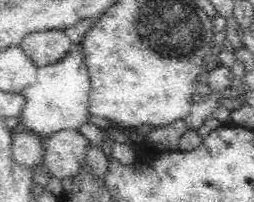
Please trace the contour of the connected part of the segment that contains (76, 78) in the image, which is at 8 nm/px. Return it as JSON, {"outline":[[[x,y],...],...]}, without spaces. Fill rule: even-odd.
{"outline":[[[82,42],[76,43],[56,63],[47,63],[37,67],[37,76],[33,84],[24,91],[26,105],[19,121],[33,133],[48,138],[61,130],[76,130],[86,123],[89,114],[89,93],[91,77],[88,70],[88,54]]]}

